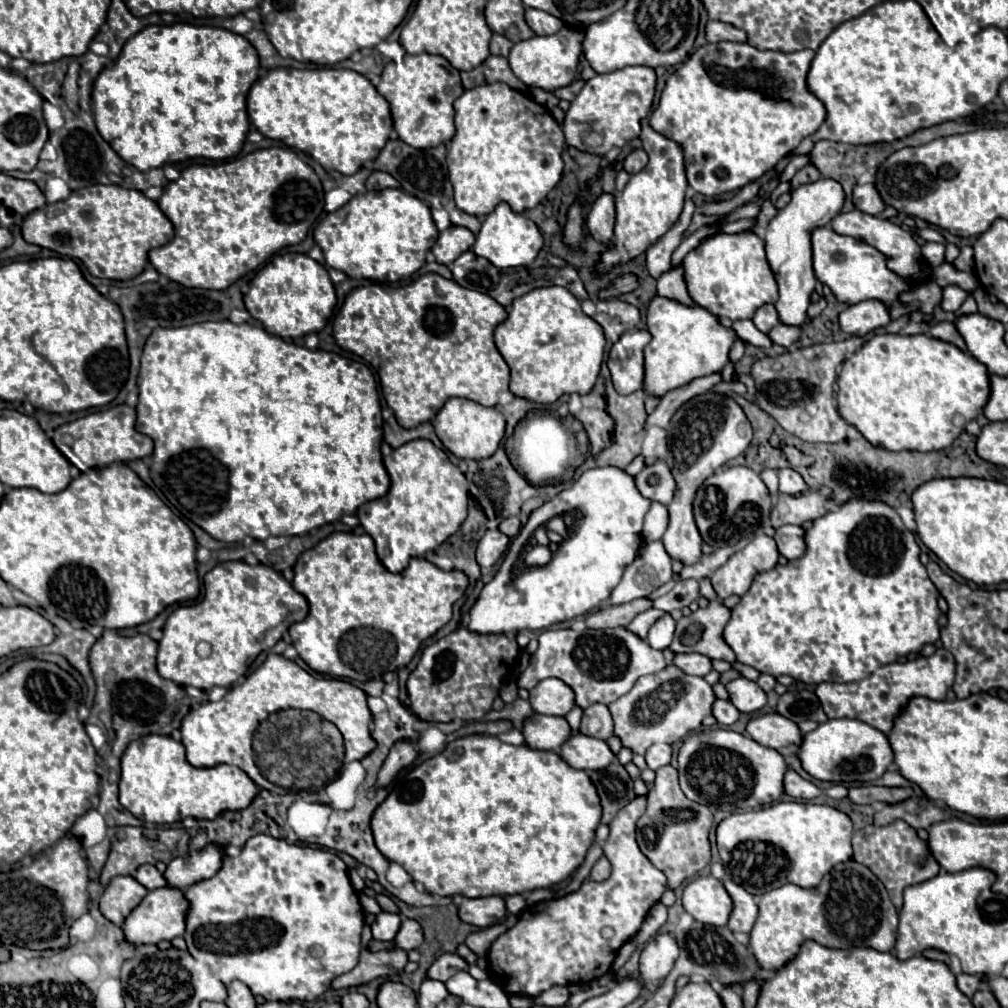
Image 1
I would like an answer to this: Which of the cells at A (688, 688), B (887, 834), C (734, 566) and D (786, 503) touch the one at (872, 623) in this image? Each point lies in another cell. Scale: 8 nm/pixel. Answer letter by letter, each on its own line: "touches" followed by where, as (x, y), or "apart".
A: apart
B: apart
C: touches (755, 574)
D: touches (821, 516)

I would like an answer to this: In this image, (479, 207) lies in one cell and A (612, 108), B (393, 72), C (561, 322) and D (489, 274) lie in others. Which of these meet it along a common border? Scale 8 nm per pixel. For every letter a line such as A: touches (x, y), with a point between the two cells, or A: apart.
A: touches (563, 135)
B: touches (454, 117)
C: apart
D: apart

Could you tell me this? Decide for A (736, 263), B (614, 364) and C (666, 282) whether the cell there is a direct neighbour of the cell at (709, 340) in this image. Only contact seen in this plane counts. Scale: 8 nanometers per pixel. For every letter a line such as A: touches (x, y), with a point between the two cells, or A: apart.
A: touches (710, 312)
B: touches (643, 357)
C: touches (675, 301)

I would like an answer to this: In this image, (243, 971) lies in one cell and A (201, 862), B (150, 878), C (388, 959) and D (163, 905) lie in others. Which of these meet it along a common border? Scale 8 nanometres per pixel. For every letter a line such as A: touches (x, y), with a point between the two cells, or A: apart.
A: touches (208, 877)
B: apart
C: touches (346, 971)
D: touches (185, 912)

